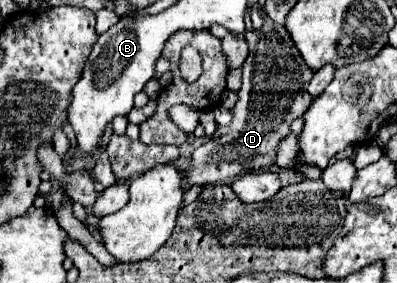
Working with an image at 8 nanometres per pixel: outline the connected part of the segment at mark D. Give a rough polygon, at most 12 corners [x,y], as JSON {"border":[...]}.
{"border":[[266,16],[232,122],[194,150],[184,188],[274,166],[314,70]]}

